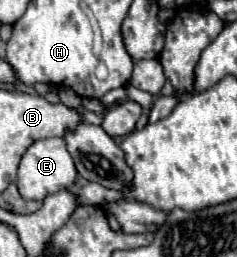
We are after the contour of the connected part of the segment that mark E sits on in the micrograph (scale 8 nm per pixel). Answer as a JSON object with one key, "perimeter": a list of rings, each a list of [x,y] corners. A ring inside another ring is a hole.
{"perimeter":[[[64,138],[36,140],[26,150],[18,166],[18,190],[26,200],[44,200],[48,194],[70,188],[74,180],[76,180],[76,168],[74,168],[74,160],[70,158],[70,152],[66,150]]]}

